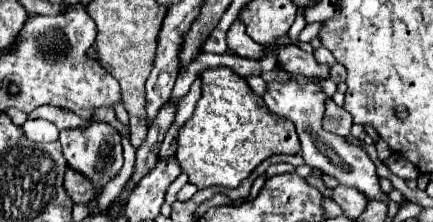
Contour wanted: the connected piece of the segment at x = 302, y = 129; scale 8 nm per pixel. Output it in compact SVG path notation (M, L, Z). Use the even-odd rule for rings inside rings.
M292 74L288 82L268 82L266 84L266 94L262 96L264 104L268 106L270 112L284 116L294 122L300 144L302 144L302 156L310 168L318 168L324 174L334 176L340 184L352 186L366 194L370 200L382 200L388 202L388 196L380 190L378 186L378 174L376 166L366 154L366 150L358 144L350 144L346 138L326 132L322 128L322 118L324 118L324 104L326 104L326 94L322 92L320 84L316 80L310 80L300 74Z

